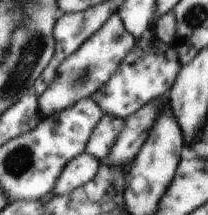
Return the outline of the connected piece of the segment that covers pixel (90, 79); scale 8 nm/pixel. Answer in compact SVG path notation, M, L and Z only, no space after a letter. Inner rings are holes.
M113 16L113 20L109 20L109 24L105 24L101 32L97 32L97 36L93 36L93 40L81 48L81 52L73 52L73 56L61 64L61 76L57 76L57 84L51 84L38 96L39 110L43 117L64 112L65 108L73 107L73 104L78 104L85 98L95 98L117 71L119 64L133 51L136 42L125 29L121 18Z

